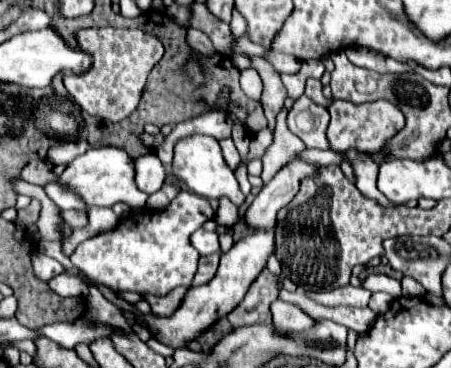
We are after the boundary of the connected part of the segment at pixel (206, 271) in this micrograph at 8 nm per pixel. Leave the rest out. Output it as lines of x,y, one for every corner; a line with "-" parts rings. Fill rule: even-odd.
213,253
213,255
205,255
199,259
199,269
195,273
195,279
193,279
193,285
203,285
203,283
209,283
215,273
217,273
217,259
219,259
219,253

